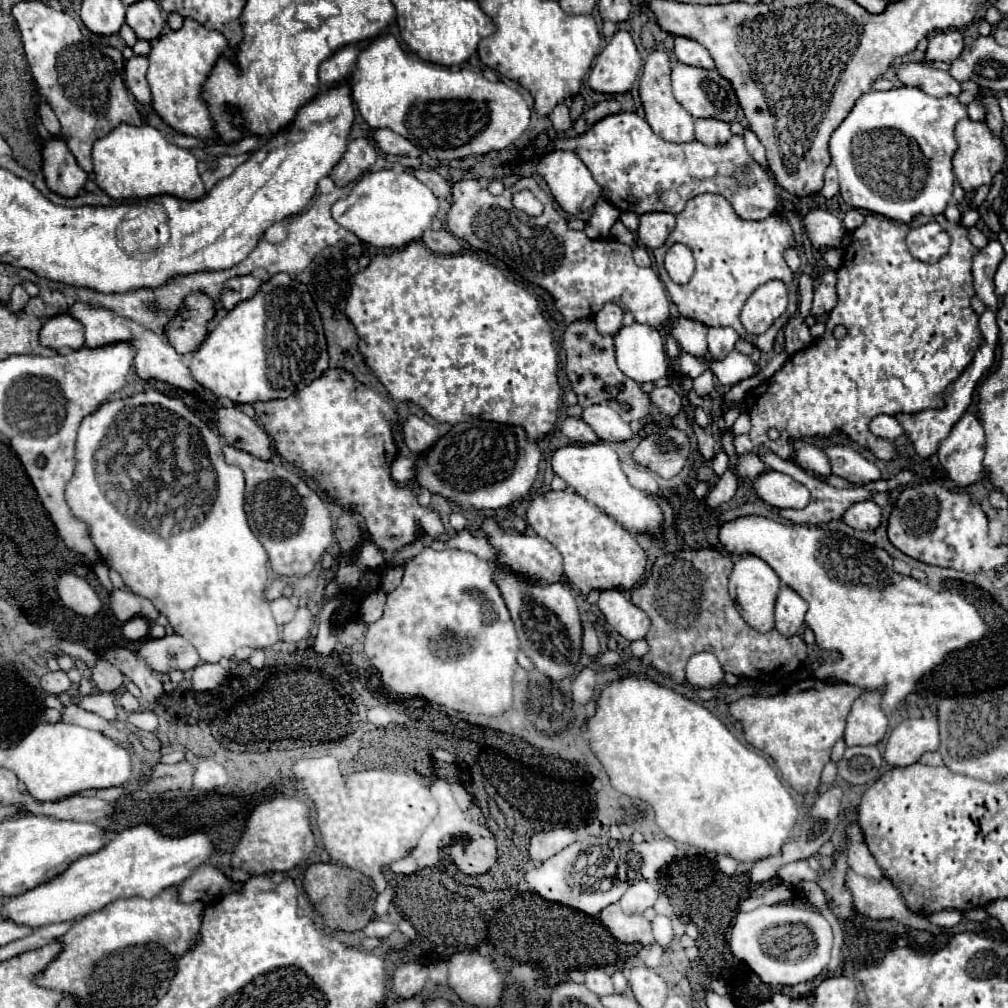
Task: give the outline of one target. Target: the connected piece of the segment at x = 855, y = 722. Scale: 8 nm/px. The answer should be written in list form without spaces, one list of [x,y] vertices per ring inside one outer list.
[[[867,691],[851,707],[845,729],[845,745],[877,745],[887,731],[887,717],[881,709],[881,693]]]

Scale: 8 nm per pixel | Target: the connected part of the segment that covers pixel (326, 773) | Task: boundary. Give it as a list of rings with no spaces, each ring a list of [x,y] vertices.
[[[317,757],[295,761],[291,777],[315,803],[315,825],[331,861],[371,877],[377,891],[383,891],[387,883],[383,867],[409,855],[437,815],[437,801],[429,787],[417,783],[407,773],[371,769],[343,777],[335,757]]]

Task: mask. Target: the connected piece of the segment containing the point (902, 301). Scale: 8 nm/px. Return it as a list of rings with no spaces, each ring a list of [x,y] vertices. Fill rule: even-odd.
[[[867,213],[865,223],[853,231],[851,243],[843,251],[843,265],[837,269],[837,295],[839,301],[829,313],[827,329],[821,339],[815,339],[807,349],[795,353],[787,363],[763,385],[755,387],[745,395],[745,403],[751,415],[751,431],[747,435],[735,437],[735,451],[755,453],[757,447],[769,447],[779,457],[789,459],[791,447],[789,437],[813,437],[831,435],[835,429],[849,435],[863,447],[869,447],[879,459],[893,459],[897,449],[869,431],[869,421],[881,413],[919,413],[925,409],[943,409],[943,395],[949,383],[959,379],[959,375],[971,365],[975,351],[983,345],[983,335],[979,331],[979,315],[971,307],[973,277],[971,277],[971,257],[973,245],[967,239],[967,229],[949,223],[943,215],[925,217],[917,215],[911,223],[901,223],[887,219],[877,213]],[[937,221],[951,237],[949,253],[945,253],[937,263],[917,261],[905,243],[907,233],[919,223]],[[843,325],[847,337],[837,341],[833,337],[833,327]],[[769,429],[781,433],[779,439],[769,439]]]

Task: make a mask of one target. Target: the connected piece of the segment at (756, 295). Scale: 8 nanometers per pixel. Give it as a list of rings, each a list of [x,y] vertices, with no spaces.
[[[769,281],[753,291],[741,311],[741,323],[747,331],[759,335],[775,323],[787,309],[787,287],[779,281]]]

